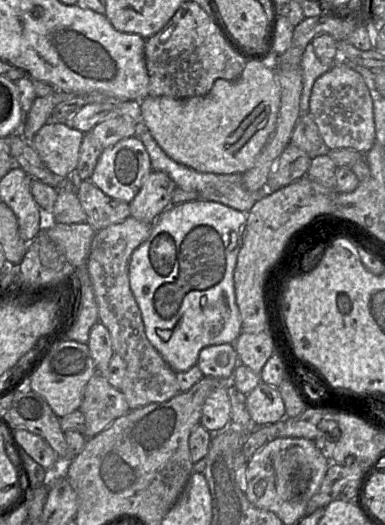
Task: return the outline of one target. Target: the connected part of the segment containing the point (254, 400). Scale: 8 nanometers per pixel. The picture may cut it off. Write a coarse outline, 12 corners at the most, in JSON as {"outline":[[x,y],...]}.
{"outline":[[260,382],[247,397],[257,426],[286,417],[278,388]]}

